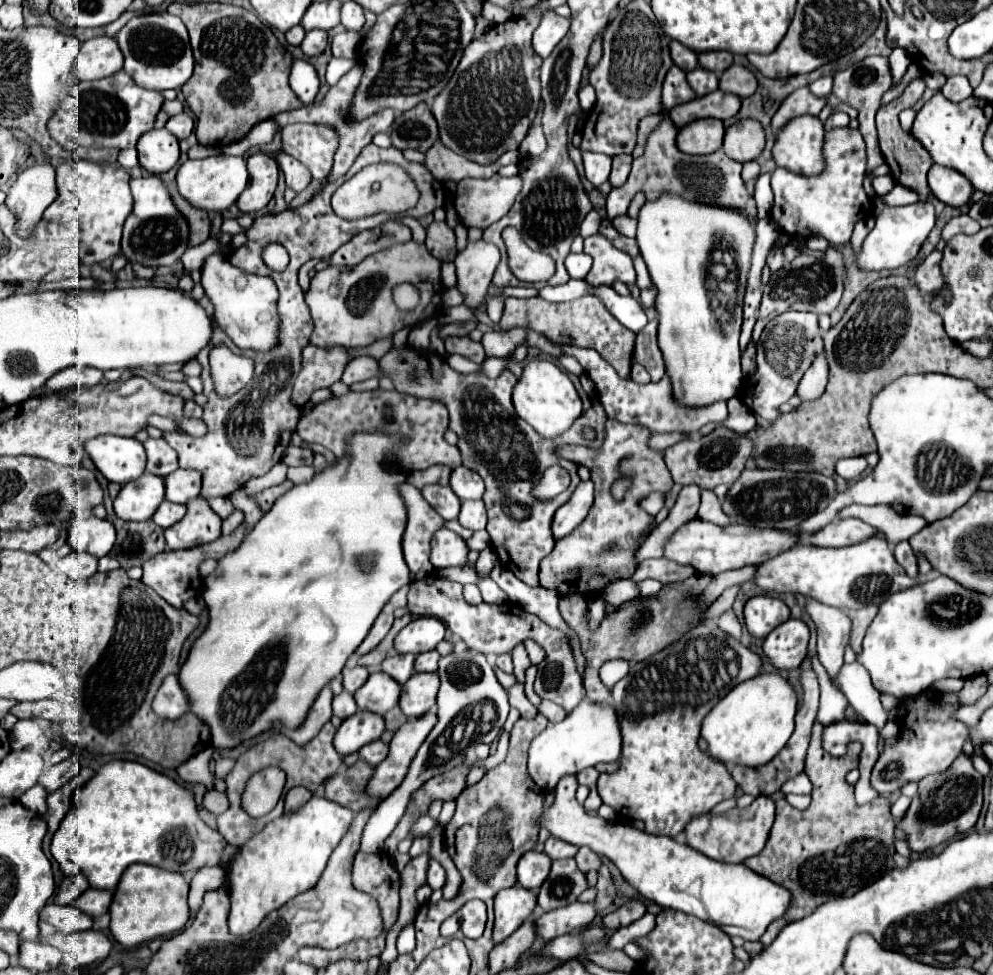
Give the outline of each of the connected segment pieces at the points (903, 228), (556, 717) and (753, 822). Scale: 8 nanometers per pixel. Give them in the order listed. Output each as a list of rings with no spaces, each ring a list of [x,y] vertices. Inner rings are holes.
[[[881,197],[874,200],[875,228],[863,240],[859,254],[855,256],[855,264],[863,272],[879,272],[879,270],[895,270],[907,262],[911,262],[929,232],[935,226],[935,210],[931,202],[916,202],[914,205],[891,207],[882,202]],[[925,204],[927,204],[927,218],[925,218]]]
[[[543,700],[543,702],[541,702],[539,712],[545,714],[545,718],[547,718],[549,722],[559,722],[559,720],[563,720],[563,718],[567,716],[567,712],[565,712],[561,706],[557,706],[557,704],[549,702],[549,700]]]
[[[759,796],[753,800],[749,808],[733,808],[725,814],[699,814],[685,826],[685,842],[697,852],[713,858],[739,864],[749,856],[755,856],[763,850],[769,830],[775,818],[775,802],[767,796]]]

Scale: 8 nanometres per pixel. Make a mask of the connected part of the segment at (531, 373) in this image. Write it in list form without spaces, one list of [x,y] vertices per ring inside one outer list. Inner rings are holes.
[[[537,360],[525,364],[519,382],[513,388],[513,404],[517,414],[531,424],[543,438],[555,438],[563,434],[575,418],[581,414],[581,398],[569,380],[567,372],[549,360]]]

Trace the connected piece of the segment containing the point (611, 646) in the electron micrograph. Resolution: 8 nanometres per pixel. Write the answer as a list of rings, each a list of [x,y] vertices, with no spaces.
[[[699,574],[683,584],[667,588],[663,596],[651,596],[651,598],[639,596],[631,602],[625,602],[623,606],[619,606],[619,610],[615,614],[605,616],[603,624],[595,632],[591,632],[587,628],[587,618],[585,618],[587,602],[585,602],[585,598],[579,594],[561,596],[559,598],[559,612],[561,612],[563,620],[579,634],[581,650],[587,660],[587,666],[585,666],[587,698],[591,702],[607,702],[609,700],[609,690],[599,680],[599,668],[603,662],[613,660],[613,658],[645,660],[645,658],[657,654],[659,650],[663,650],[665,646],[669,646],[671,642],[675,642],[701,616],[701,612],[695,610],[695,602],[709,582],[711,582],[711,576]]]

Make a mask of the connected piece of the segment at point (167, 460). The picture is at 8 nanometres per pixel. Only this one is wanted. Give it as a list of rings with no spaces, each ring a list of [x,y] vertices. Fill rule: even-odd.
[[[149,438],[143,442],[147,452],[147,472],[155,476],[167,476],[175,472],[177,466],[177,452],[163,440],[163,438]]]

